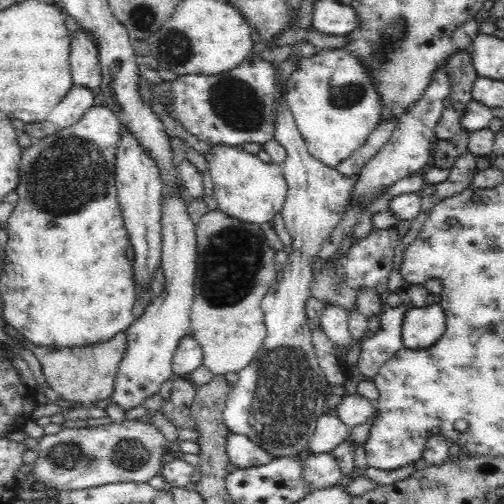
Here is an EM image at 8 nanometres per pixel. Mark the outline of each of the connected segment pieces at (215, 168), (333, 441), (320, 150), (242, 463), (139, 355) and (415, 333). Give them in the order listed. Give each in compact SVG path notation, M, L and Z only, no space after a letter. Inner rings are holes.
M229 144L211 145L202 154L213 182L213 198L220 212L242 222L258 225L271 222L276 214L281 214L288 192L281 164L262 161L258 155Z
M328 413L322 414L318 418L314 434L309 440L307 453L331 452L346 438L349 431L350 429L340 421L339 417L334 418Z
M345 47L325 48L312 56L299 57L296 71L287 82L285 99L308 152L316 160L331 168L340 164L340 161L348 158L354 150L360 148L366 142L370 132L376 130L383 118L380 95L370 73L366 71L365 64L362 64L357 56L352 56Z
M232 433L227 438L226 450L229 462L236 464L238 469L259 467L268 464L273 459L266 449L260 448L243 434Z
M180 197L163 199L160 265L166 277L165 288L162 294L153 297L153 303L126 330L128 346L121 360L111 394L111 400L123 411L138 407L146 398L160 390L162 382L168 380L173 374L173 358L180 340L189 334L197 272L197 252L195 224L192 223L186 209L184 199Z
M440 303L408 309L402 324L404 347L424 349L434 346L446 330L446 313Z

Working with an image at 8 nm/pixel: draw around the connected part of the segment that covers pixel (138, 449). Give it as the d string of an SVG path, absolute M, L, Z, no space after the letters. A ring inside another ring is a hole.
M144 419L135 421L128 420L120 422L120 424L116 422L112 422L111 424L104 425L92 425L83 428L73 428L73 429L65 429L59 431L54 435L44 435L41 439L39 439L39 456L38 460L34 463L34 469L31 470L31 473L34 478L38 478L38 482L42 482L44 488L48 490L54 488L59 492L61 491L69 491L69 490L80 490L85 488L92 488L97 486L102 486L105 484L116 484L116 483L125 483L125 482L133 482L133 483L147 483L150 478L154 478L154 476L158 476L162 474L163 463L162 456L167 452L167 441L164 436L160 433L159 429L154 425L154 423L144 422Z

